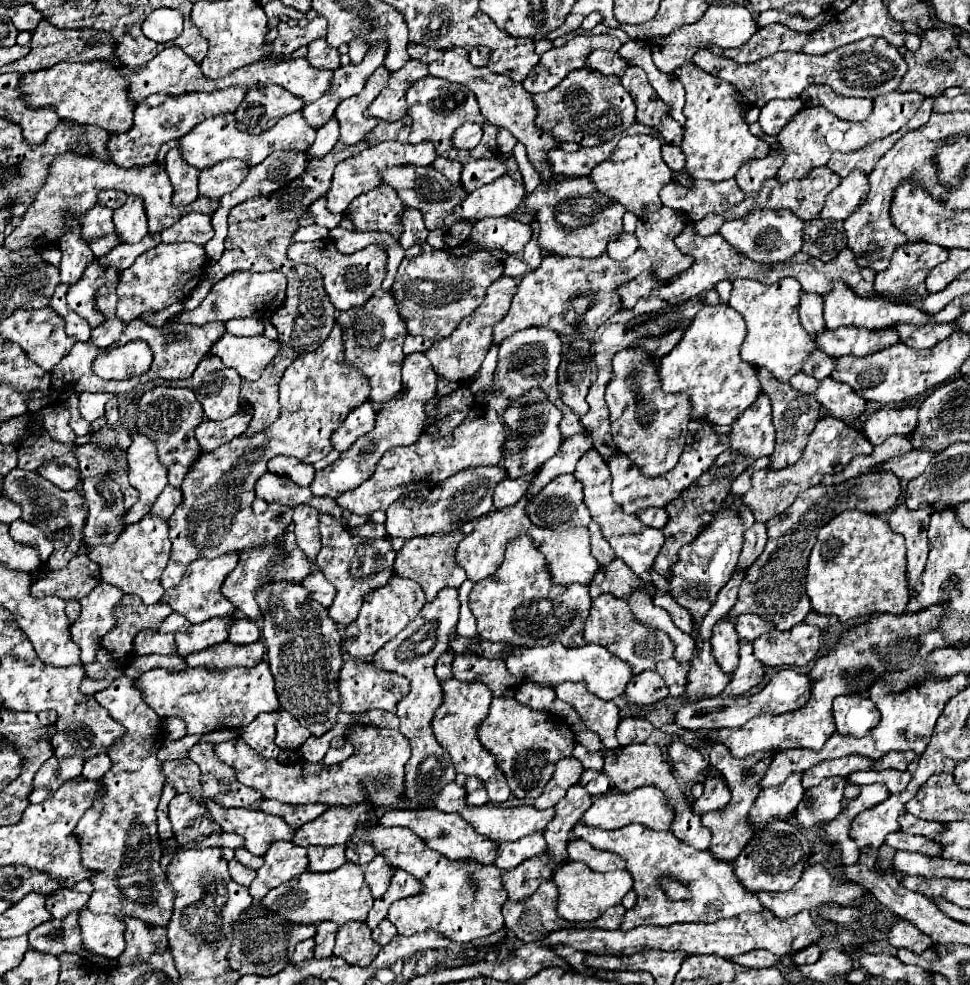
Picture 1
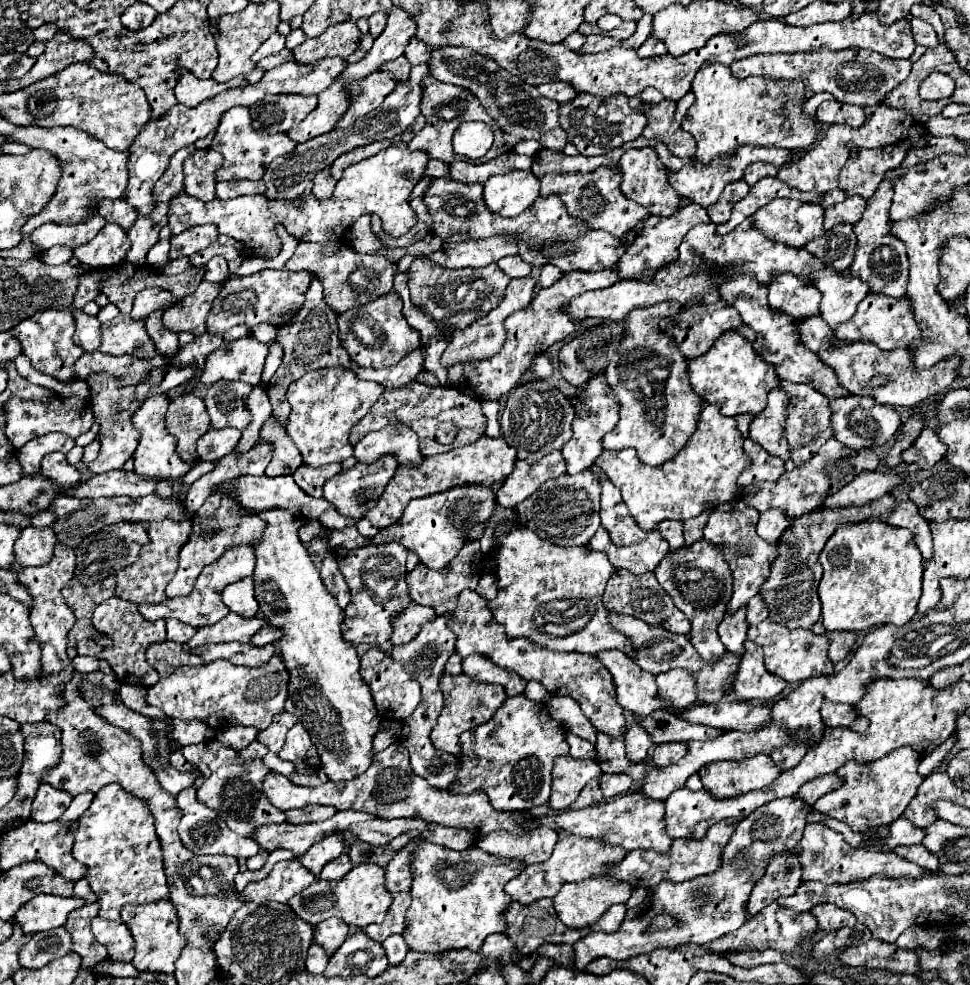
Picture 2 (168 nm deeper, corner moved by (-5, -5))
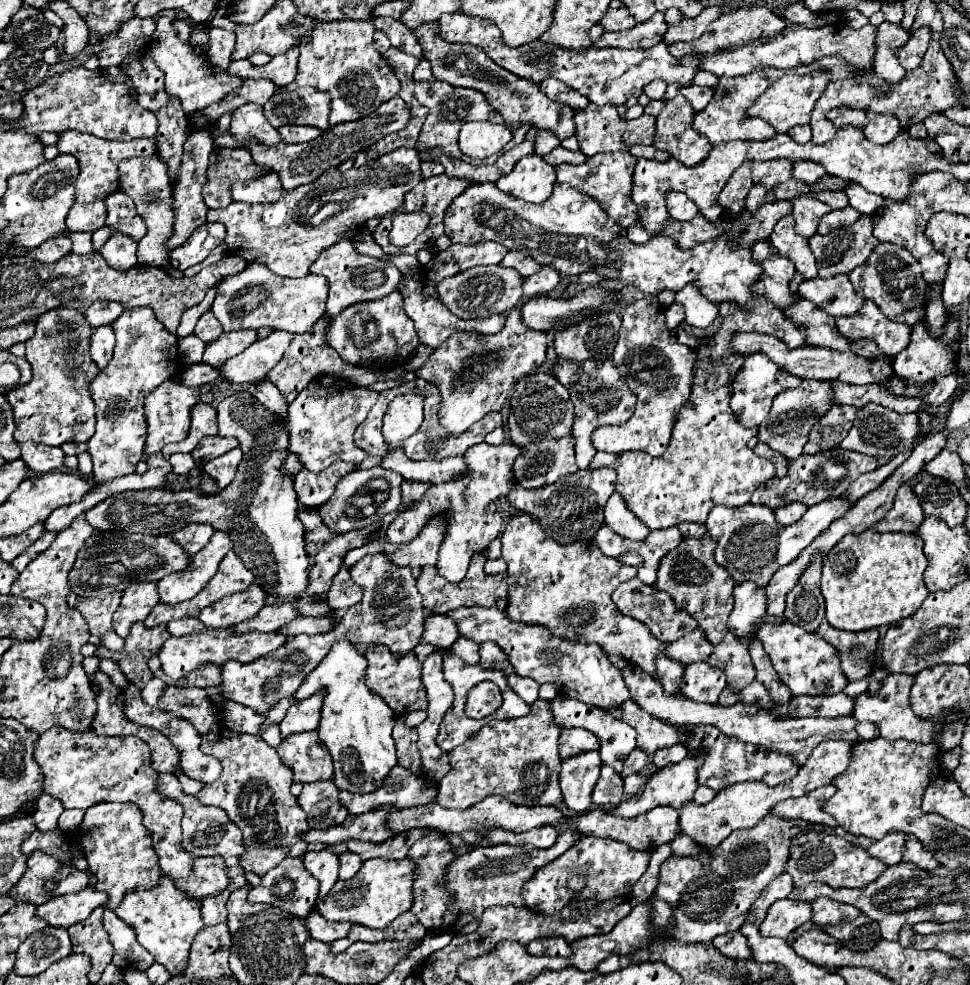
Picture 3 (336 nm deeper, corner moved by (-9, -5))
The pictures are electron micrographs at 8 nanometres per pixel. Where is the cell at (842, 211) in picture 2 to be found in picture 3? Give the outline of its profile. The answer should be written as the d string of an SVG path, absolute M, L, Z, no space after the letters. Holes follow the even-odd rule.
M846 206L842 210L832 210L832 212L822 216L822 220L818 224L818 232L820 234L830 234L832 230L836 230L840 226L848 226L848 224L856 222L858 218L860 218L860 212L856 212L852 206Z

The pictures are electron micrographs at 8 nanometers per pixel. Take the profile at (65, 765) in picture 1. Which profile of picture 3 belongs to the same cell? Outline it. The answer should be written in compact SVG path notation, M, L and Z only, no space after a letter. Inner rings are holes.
M42 794L36 800L36 810L32 812L32 818L34 818L36 828L46 832L46 830L56 828L56 820L58 820L58 816L62 812L64 812L64 806L60 804L60 800L56 800L56 798L48 796L48 794Z

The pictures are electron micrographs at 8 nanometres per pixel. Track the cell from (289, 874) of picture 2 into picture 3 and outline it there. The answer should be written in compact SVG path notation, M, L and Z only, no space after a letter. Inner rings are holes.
M284 858L280 862L280 866L276 866L274 870L270 870L262 882L258 886L254 886L250 892L248 892L248 902L250 904L256 904L256 902L264 902L264 904L272 904L272 906L278 906L278 908L284 908L286 912L298 916L298 918L306 918L312 908L314 908L314 902L318 898L318 880L304 868L302 860L300 858Z

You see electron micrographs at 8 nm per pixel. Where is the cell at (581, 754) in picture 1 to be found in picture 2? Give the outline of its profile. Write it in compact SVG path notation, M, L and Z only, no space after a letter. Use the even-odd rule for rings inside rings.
M568 732L566 734L566 742L570 746L570 756L572 758L580 758L580 760L586 760L586 758L592 760L592 758L596 758L596 748L588 740L582 740L580 736Z

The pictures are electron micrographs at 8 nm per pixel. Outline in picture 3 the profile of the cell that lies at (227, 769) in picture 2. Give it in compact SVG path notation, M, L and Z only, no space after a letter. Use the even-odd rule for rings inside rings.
M214 724L212 736L202 738L201 750L206 755L216 756L222 762L222 774L216 782L206 784L198 792L198 800L202 804L222 808L228 818L242 830L246 848L262 848L274 844L272 858L240 858L240 866L244 870L256 872L258 876L264 876L288 854L300 858L306 852L306 842L300 840L300 834L308 830L308 822L296 802L296 796L290 794L292 770L280 762L276 750L270 748L260 736L238 734L222 724Z

